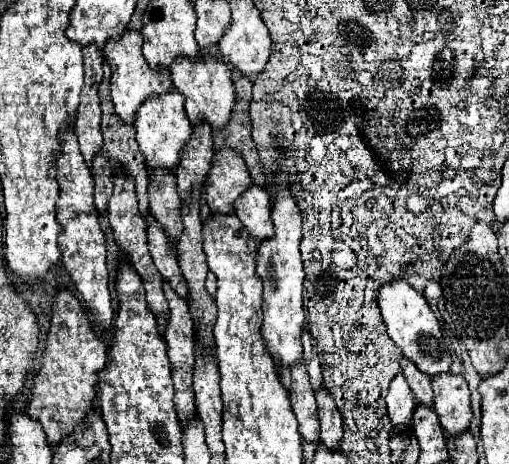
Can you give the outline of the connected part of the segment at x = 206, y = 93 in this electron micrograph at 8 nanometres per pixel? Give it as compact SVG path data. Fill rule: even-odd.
M178 58L178 62L174 62L174 66L170 68L170 74L172 74L174 88L184 96L186 114L192 126L200 126L200 120L208 122L214 130L224 130L228 126L232 118L236 92L226 64L214 58L198 58L196 64L186 62L186 58Z

